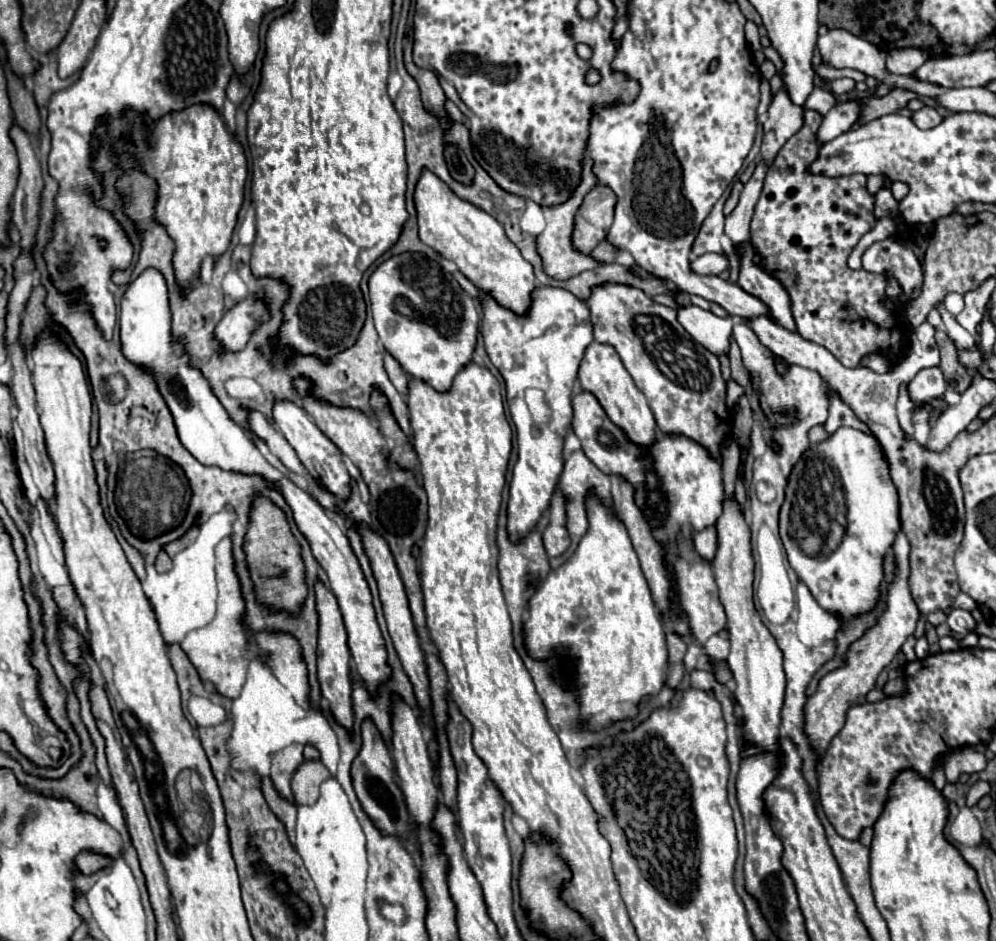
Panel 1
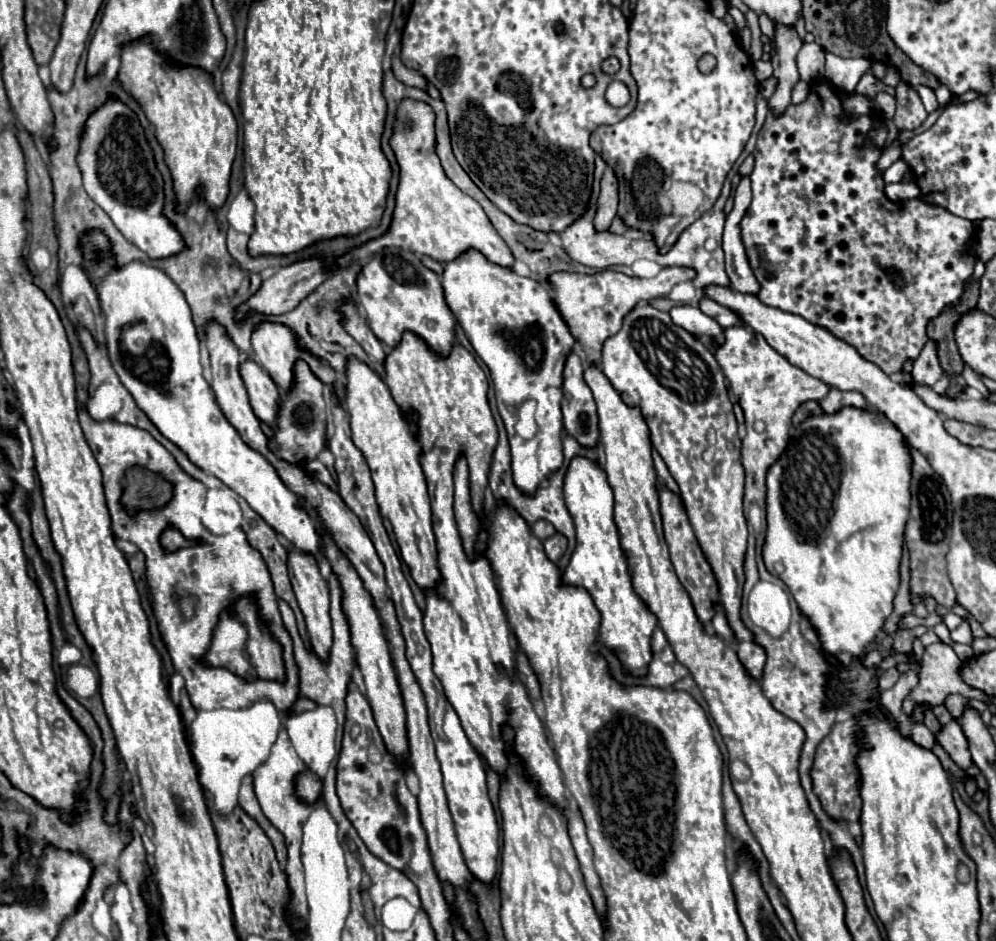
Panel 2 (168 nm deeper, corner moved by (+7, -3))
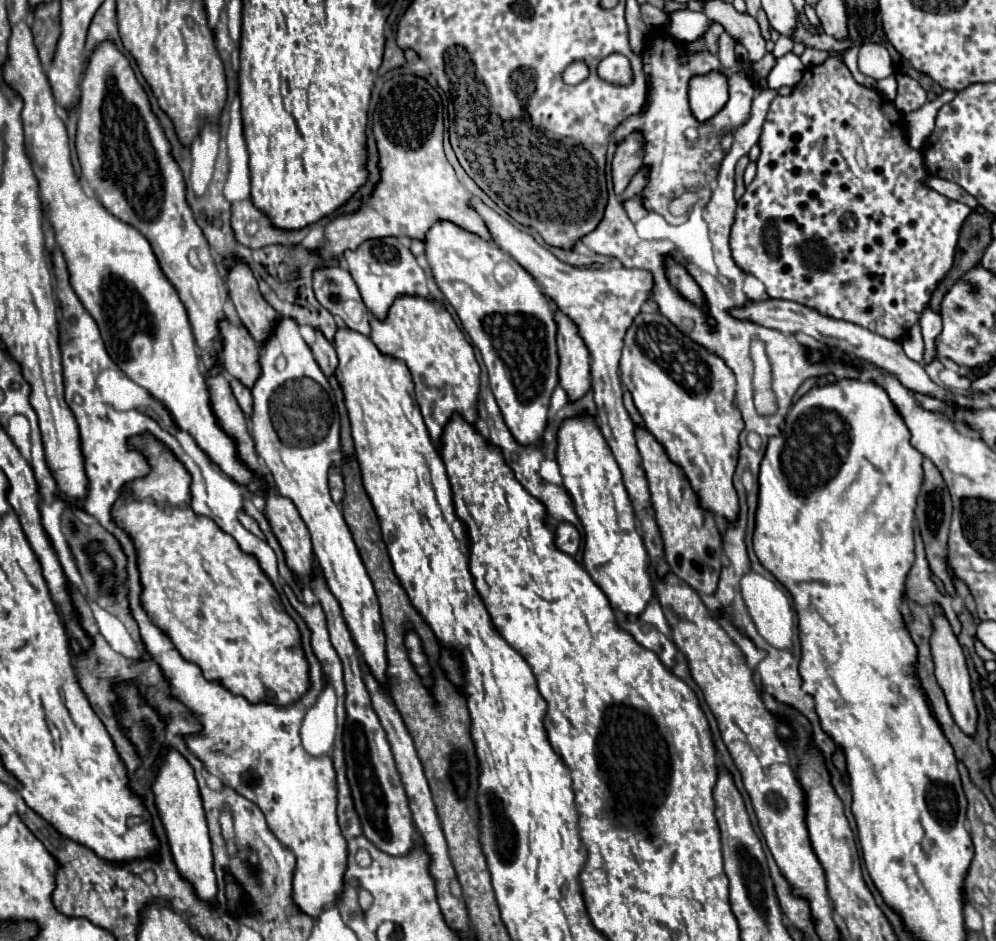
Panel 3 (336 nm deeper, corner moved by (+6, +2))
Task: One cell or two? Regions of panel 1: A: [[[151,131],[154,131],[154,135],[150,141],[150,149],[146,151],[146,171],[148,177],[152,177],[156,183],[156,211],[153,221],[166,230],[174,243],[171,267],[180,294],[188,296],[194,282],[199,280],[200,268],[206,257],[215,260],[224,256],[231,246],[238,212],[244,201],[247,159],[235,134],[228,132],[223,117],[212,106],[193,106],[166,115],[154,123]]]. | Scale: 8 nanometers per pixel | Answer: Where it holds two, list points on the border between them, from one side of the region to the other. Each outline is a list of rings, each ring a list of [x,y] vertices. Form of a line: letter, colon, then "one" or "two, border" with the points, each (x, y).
A: one

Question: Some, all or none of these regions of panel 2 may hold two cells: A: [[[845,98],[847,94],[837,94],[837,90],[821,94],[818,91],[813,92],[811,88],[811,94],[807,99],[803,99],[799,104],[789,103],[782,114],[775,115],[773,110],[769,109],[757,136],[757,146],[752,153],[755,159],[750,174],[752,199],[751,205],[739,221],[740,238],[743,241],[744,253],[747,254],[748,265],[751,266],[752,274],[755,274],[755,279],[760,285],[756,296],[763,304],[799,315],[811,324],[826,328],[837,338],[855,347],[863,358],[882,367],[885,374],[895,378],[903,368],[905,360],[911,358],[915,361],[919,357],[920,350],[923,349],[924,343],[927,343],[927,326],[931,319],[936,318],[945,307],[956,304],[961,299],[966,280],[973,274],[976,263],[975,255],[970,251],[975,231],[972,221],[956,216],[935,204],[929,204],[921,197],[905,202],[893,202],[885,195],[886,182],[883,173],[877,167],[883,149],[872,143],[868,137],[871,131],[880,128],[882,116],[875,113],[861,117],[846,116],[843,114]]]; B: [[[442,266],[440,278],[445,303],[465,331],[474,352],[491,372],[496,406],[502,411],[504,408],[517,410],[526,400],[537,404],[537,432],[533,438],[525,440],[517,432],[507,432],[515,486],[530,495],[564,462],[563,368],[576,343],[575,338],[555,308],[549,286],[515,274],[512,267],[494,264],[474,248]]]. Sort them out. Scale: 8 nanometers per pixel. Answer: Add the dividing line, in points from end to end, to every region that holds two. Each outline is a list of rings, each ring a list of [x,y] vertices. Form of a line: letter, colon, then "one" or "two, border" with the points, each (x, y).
A: one
B: one

